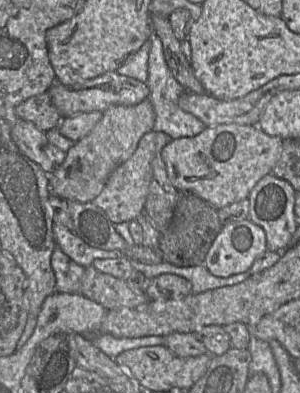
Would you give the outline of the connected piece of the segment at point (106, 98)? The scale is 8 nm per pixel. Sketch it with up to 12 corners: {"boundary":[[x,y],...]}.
{"boundary":[[116,71],[46,92],[63,118],[136,105],[146,83]]}

